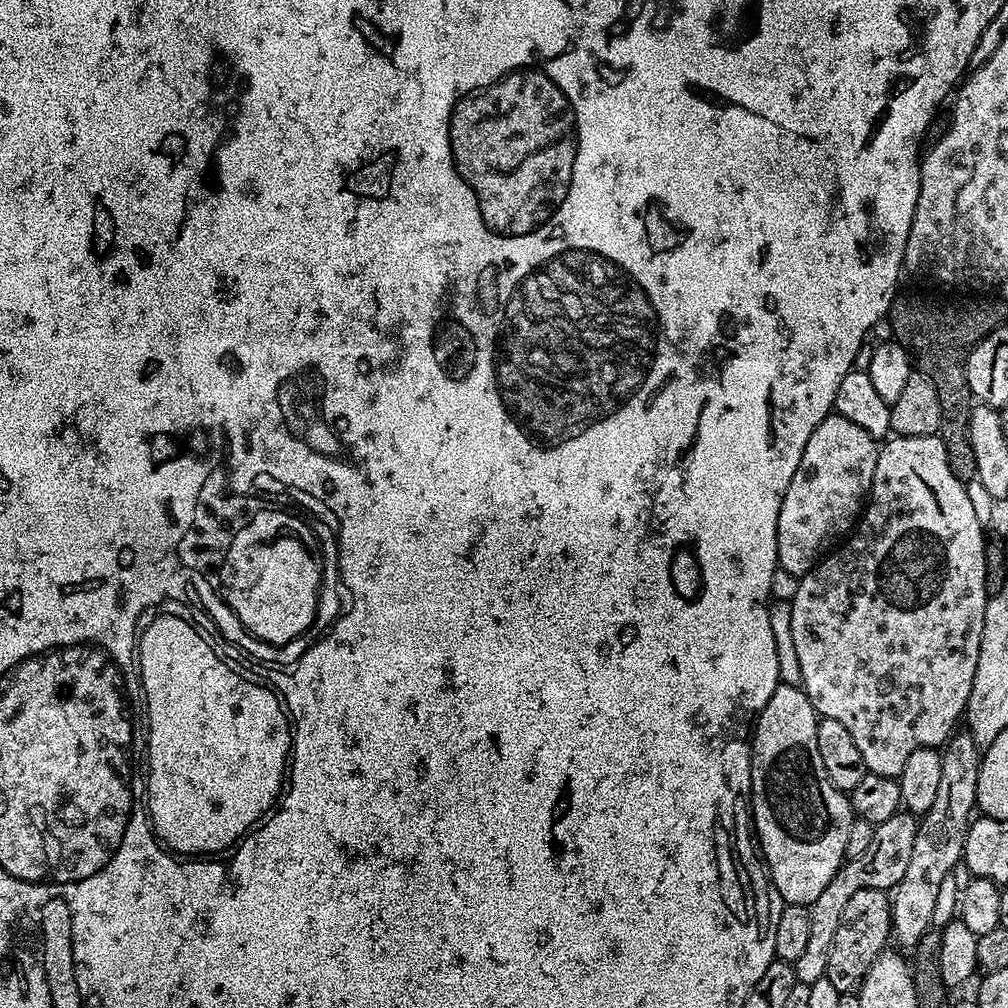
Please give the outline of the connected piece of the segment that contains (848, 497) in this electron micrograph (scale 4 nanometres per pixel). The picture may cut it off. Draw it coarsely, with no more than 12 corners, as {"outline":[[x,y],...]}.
{"outline":[[830,414],[778,514],[793,578],[855,529],[878,441]]}

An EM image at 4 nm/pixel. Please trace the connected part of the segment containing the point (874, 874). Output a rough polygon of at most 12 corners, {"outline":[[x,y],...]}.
{"outline":[[907,810],[875,825],[870,846],[810,906],[810,939],[794,961],[807,986],[828,971],[846,902],[895,889],[910,866],[918,820]]}

